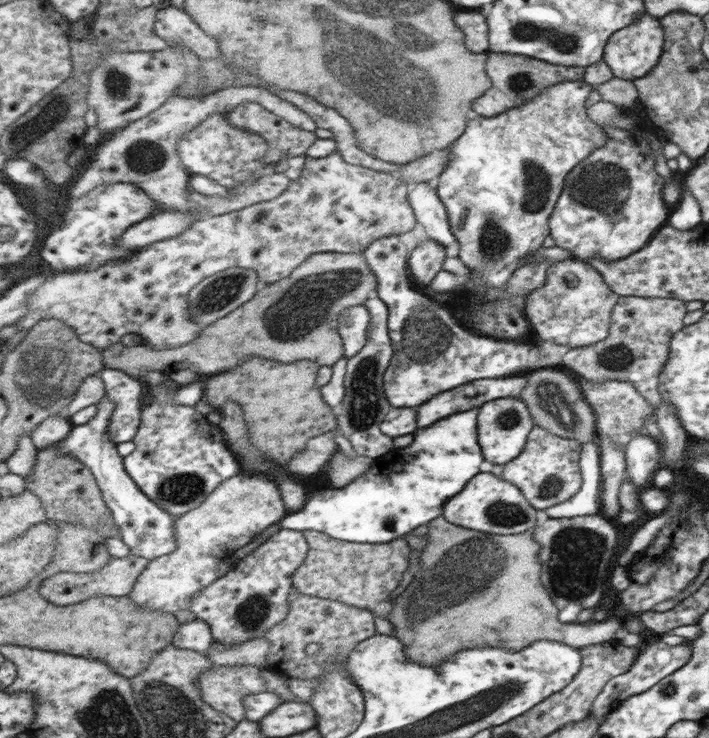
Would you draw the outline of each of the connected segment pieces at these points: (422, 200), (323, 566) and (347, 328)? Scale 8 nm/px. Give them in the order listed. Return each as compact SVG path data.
M418 182L408 188L408 199L414 207L416 221L418 220L430 239L442 246L450 246L457 238L449 229L448 213L443 202L440 202L433 183Z
M315 530L303 532L310 552L294 574L294 591L309 597L338 601L352 607L368 609L376 616L388 618L394 609L390 594L400 586L406 572L411 546L404 539L384 543L352 543L332 539Z
M365 305L351 306L342 314L338 331L343 336L343 356L349 359L361 351L366 342L368 324L370 315Z

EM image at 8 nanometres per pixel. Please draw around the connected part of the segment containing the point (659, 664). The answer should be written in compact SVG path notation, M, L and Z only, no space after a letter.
M662 641L643 644L640 648L639 656L635 660L635 664L628 669L628 672L611 678L604 685L602 692L595 698L594 708L591 709L590 716L595 721L599 720L599 716L604 717L608 715L629 696L646 692L651 686L654 686L660 680L676 672L682 665L686 664L692 654L692 645L688 641L675 646L669 646L668 644L662 643Z

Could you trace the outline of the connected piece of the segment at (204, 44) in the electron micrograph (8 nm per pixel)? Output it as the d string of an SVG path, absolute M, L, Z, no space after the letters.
M169 5L158 9L154 32L165 41L188 47L203 59L216 61L222 57L217 41L212 36L204 34L183 8Z

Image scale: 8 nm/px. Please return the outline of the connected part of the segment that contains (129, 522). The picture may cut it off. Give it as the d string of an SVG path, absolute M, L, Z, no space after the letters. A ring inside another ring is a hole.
M107 396L97 406L100 410L96 418L88 424L75 425L66 440L49 448L56 447L61 453L84 461L93 470L103 488L108 506L113 510L120 538L124 545L130 548L132 556L152 560L174 553L178 546L178 540L175 538L175 517L139 489L135 479L126 471L126 463L118 452L118 445L112 440L109 428L116 412L116 404Z

